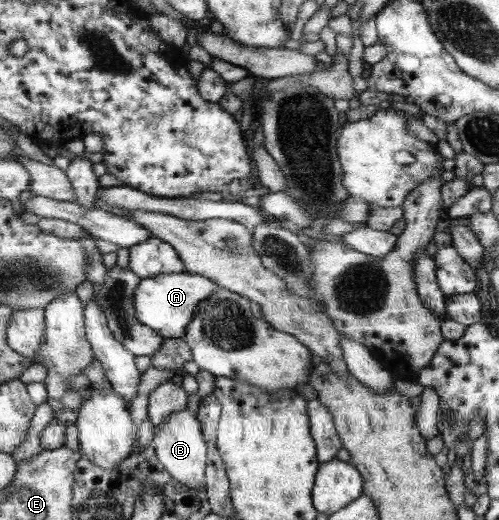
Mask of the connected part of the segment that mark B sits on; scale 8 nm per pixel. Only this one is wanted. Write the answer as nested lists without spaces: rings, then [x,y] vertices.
[[[186,406],[172,412],[168,419],[155,426],[153,442],[150,444],[162,465],[177,482],[184,484],[190,490],[200,490],[206,487],[205,471],[207,460],[207,443],[202,435],[202,425],[193,409]]]

